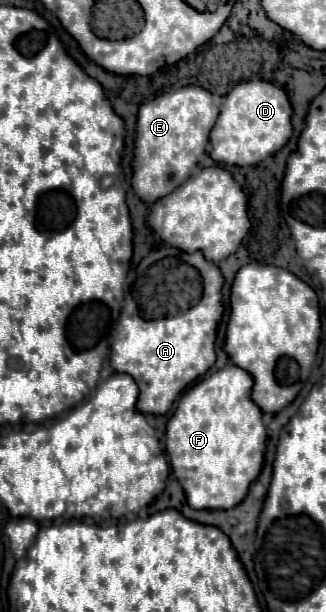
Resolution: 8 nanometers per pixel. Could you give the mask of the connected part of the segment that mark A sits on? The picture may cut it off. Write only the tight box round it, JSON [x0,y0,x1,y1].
[110,246,224,416]

